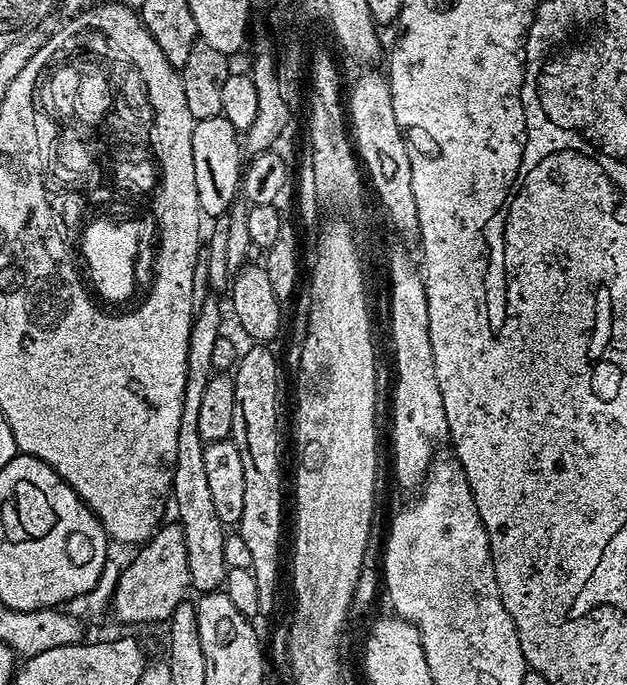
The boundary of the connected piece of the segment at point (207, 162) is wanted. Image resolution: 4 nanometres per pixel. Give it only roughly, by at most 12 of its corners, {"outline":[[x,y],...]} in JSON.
{"outline":[[225,116],[194,126],[194,183],[205,217],[241,195],[242,136]]}

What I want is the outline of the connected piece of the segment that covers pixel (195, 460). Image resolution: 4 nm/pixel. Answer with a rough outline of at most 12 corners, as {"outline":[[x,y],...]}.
{"outline":[[220,299],[194,313],[171,499],[197,593],[223,589],[226,525],[198,413],[214,374]]}

